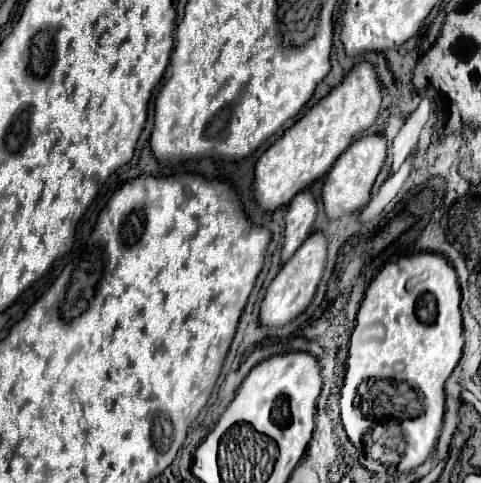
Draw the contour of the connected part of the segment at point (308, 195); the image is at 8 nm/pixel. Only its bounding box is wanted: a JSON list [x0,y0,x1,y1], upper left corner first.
[282,190,316,262]

